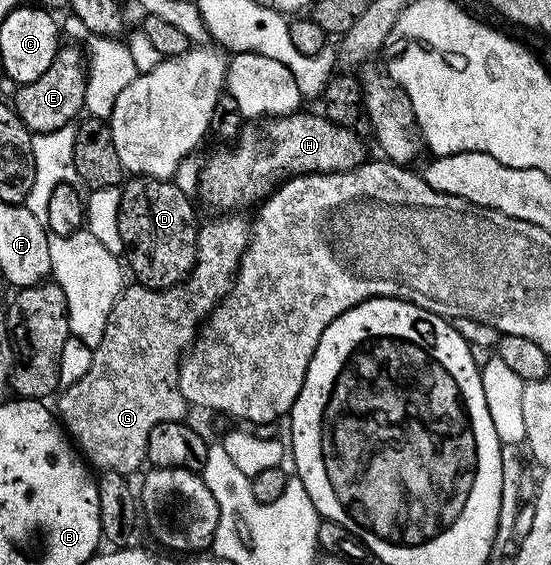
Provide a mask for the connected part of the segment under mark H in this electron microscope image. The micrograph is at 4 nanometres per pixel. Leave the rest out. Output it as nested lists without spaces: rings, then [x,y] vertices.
[[[297,110],[290,115],[271,116],[259,119],[257,123],[247,123],[239,133],[237,139],[229,145],[230,152],[214,152],[207,160],[204,160],[204,163],[201,165],[200,197],[202,196],[203,202],[214,211],[214,214],[230,214],[235,210],[246,210],[242,208],[248,207],[254,199],[257,201],[259,198],[265,197],[275,185],[291,176],[304,176],[312,172],[347,172],[366,163],[368,159],[366,144],[362,141],[363,137],[359,133],[355,132],[352,128],[345,128],[339,124],[332,123],[332,121],[326,119],[325,115],[318,114],[318,116],[313,116],[312,113],[304,111]]]

